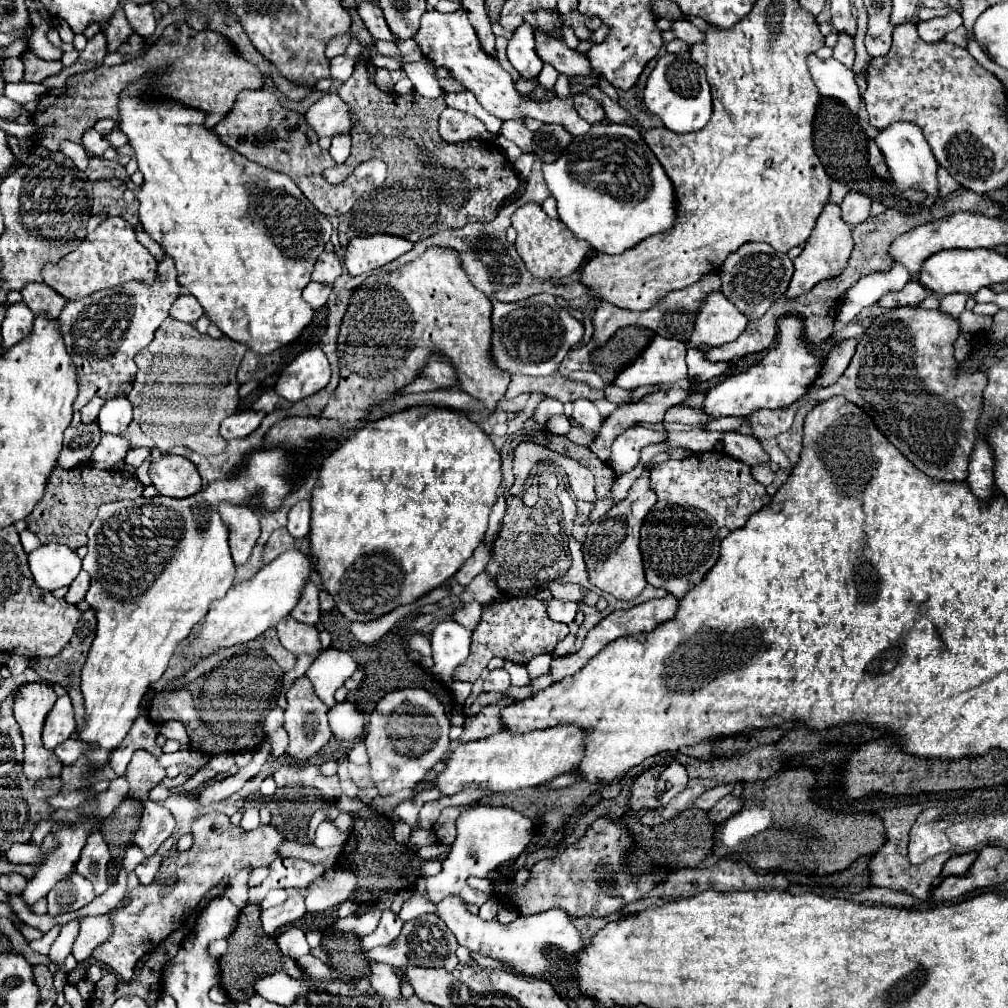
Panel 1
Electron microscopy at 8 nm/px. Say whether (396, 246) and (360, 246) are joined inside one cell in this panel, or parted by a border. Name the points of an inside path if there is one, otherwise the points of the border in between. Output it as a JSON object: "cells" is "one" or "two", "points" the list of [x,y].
{"cells":"one","points":[[362,244]]}

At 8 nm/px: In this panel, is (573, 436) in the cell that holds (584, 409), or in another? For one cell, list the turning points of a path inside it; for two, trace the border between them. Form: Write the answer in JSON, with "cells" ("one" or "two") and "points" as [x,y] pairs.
{"cells":"two","points":[[573,423],[576,424],[576,426],[586,429],[594,437]]}

